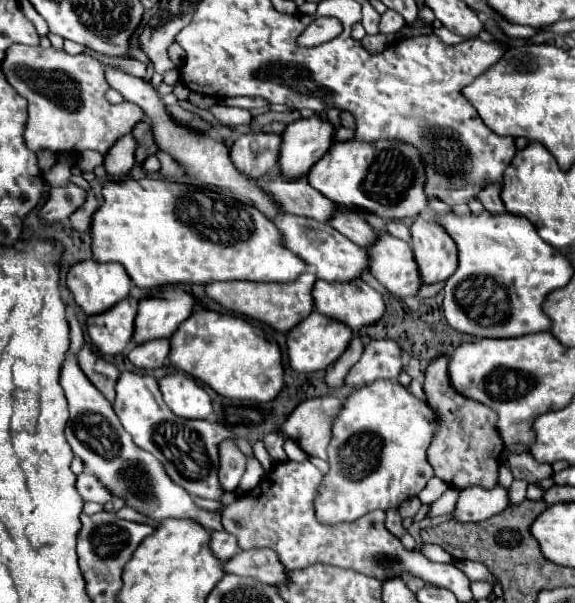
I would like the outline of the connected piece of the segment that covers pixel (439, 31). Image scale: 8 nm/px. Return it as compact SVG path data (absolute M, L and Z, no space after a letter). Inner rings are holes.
M445 27L434 28L434 33L437 34L437 36L441 38L441 41L447 45L455 45L468 40L468 38L463 38Z

